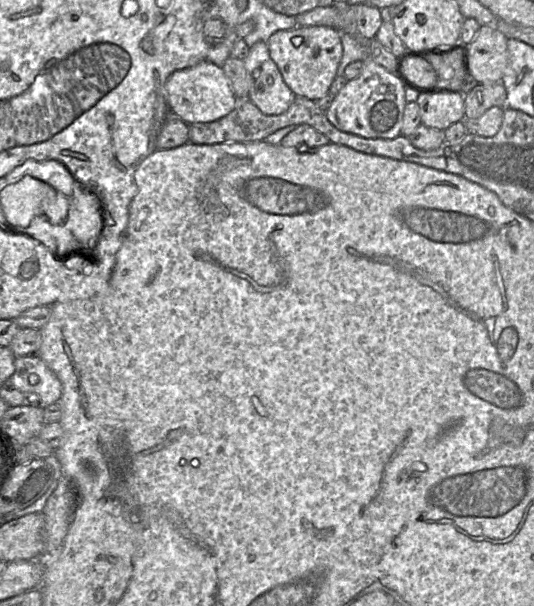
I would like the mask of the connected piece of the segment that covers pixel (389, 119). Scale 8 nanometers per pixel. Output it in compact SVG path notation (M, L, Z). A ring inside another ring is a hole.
M370 54L362 61L361 73L348 80L325 111L329 122L337 129L364 138L394 139L401 135L406 105L406 86L393 74L373 61Z

